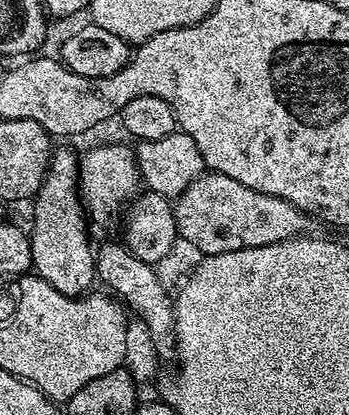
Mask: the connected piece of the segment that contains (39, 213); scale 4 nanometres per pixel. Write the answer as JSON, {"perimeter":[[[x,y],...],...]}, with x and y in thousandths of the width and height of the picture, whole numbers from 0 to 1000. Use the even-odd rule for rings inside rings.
{"perimeter":[[[198,364],[149,366],[140,407],[89,482],[95,557],[80,559],[92,651],[169,706],[229,716],[272,682],[272,605],[244,559],[249,520],[226,467],[226,383]]]}

